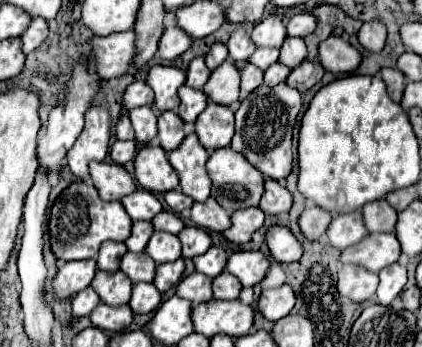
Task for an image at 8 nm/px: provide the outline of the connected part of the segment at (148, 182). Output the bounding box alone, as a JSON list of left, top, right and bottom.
[135,146,179,192]

